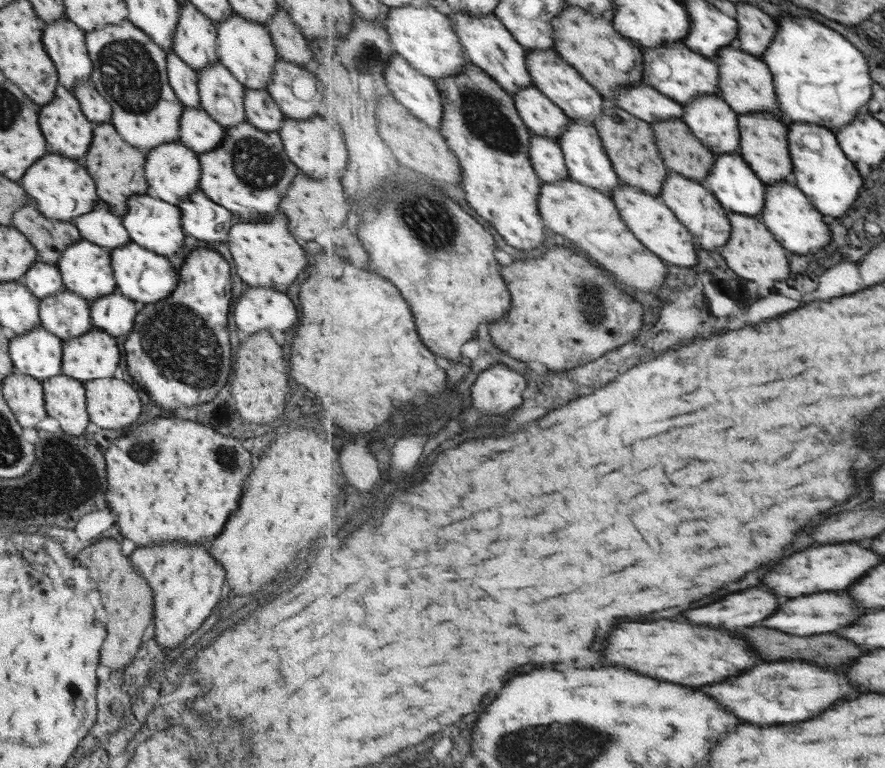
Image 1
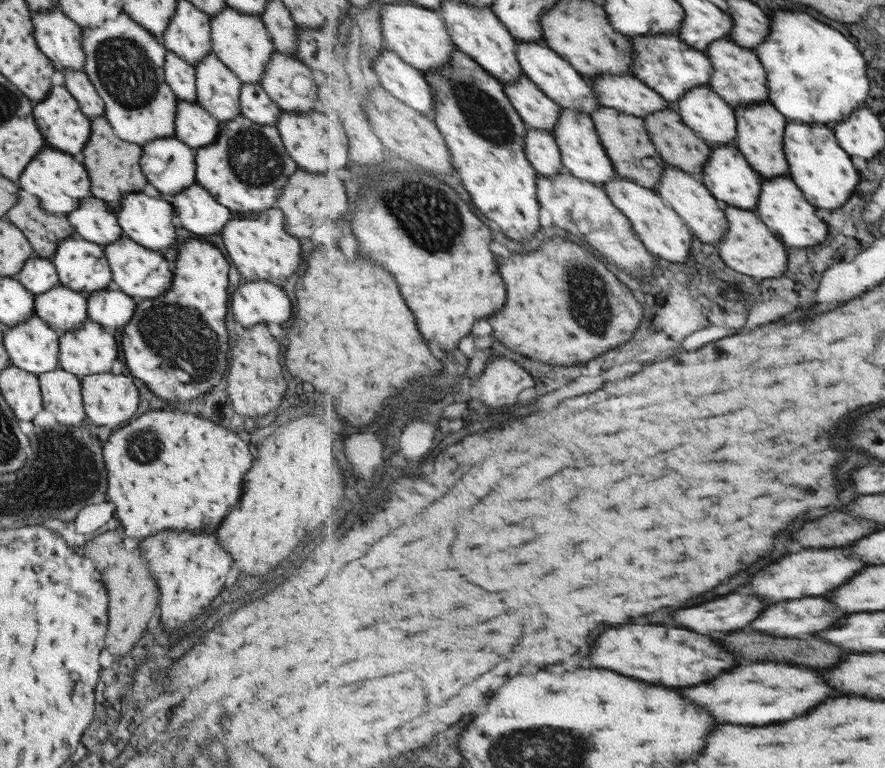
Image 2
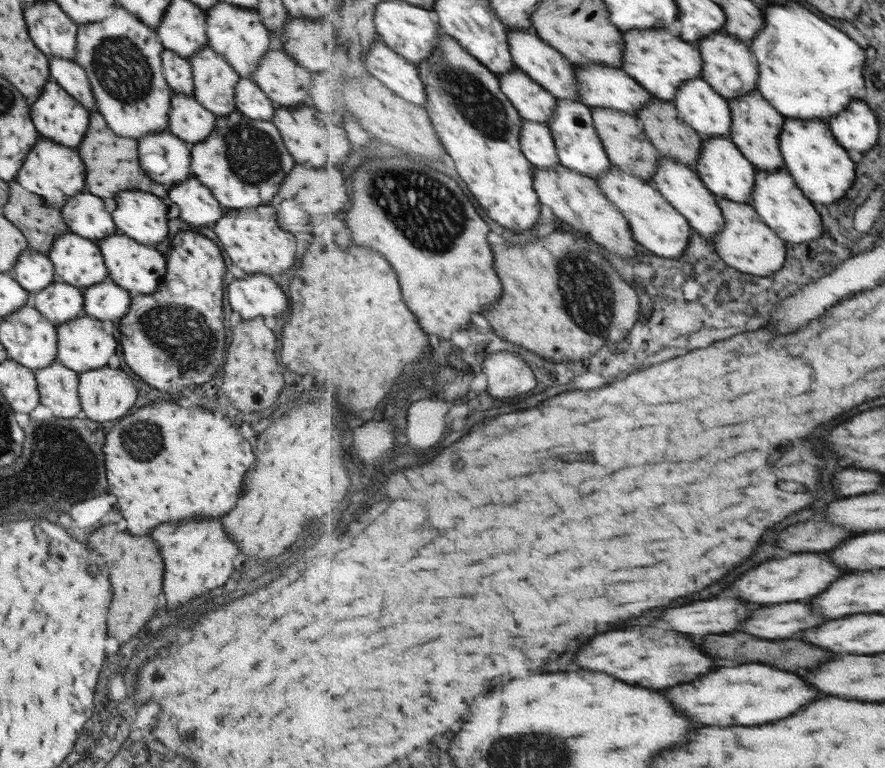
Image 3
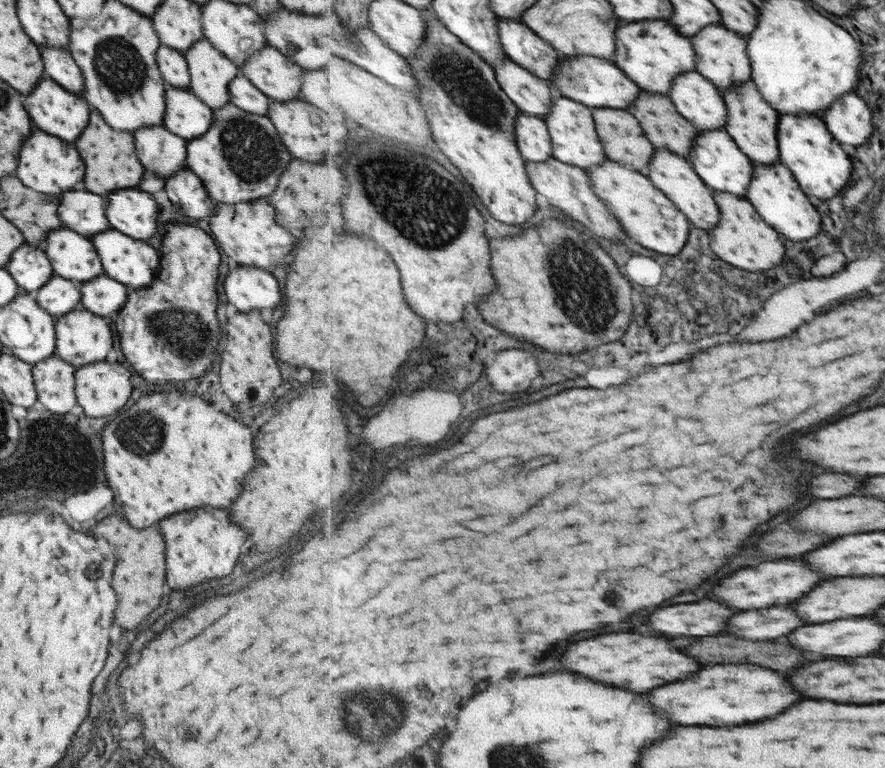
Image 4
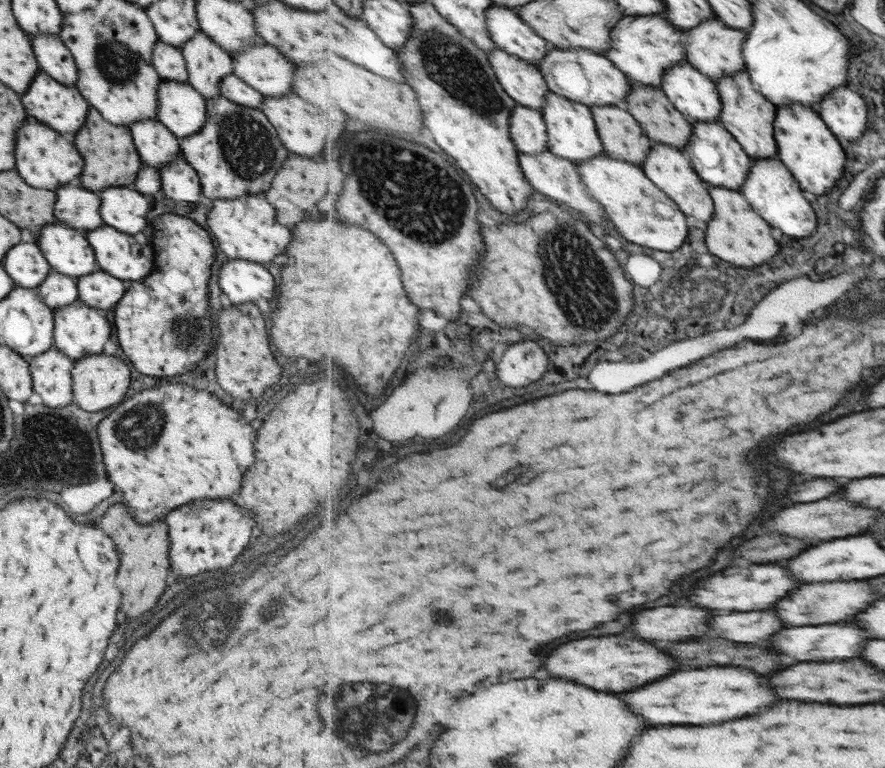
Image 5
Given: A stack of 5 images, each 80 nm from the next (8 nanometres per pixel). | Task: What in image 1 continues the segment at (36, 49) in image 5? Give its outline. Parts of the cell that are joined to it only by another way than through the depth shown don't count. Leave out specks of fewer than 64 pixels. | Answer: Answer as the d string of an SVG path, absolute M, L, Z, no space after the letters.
M77 84L72 92L78 100L80 111L92 124L110 123L111 109L105 99L89 84Z

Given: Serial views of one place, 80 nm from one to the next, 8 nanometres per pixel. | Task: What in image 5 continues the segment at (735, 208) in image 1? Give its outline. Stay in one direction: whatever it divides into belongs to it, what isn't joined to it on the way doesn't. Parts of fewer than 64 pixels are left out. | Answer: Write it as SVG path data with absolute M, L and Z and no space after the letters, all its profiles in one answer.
M721 122L695 123L691 140L683 150L691 159L700 177L709 185L741 191L748 180L748 174L752 172L754 159Z

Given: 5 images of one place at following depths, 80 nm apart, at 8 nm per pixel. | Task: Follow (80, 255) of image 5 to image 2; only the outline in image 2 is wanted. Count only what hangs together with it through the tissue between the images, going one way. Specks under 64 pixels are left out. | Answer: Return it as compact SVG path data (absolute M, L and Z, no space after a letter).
M79 236L64 238L57 244L55 252L49 260L54 264L58 281L62 286L80 291L84 296L94 290L107 289L111 285L111 273L106 261L103 246L87 242Z

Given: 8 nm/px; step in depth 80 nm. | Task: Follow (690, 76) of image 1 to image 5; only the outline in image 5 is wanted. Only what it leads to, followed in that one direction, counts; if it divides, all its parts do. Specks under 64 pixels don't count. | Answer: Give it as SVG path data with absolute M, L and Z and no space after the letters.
M624 15L622 20L612 30L612 43L606 50L606 56L613 60L615 66L625 70L633 80L649 84L651 86L661 86L661 78L665 68L677 64L677 62L688 61L688 51L681 30L677 30L673 24L667 22L667 18L661 15Z

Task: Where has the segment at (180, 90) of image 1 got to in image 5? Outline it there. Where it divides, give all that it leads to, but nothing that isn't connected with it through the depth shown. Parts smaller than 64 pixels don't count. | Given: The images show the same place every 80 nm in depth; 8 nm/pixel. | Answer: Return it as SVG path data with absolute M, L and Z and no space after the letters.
M157 41L153 46L150 61L160 79L171 82L187 81L184 58L180 49Z

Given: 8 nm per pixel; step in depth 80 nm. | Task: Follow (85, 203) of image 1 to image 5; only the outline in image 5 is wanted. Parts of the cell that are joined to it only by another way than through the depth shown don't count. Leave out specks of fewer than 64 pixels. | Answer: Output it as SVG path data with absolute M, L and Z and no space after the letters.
M29 116L18 126L13 152L17 174L26 185L38 189L54 192L57 187L67 185L73 178L77 178L83 168L83 162L71 142L67 142L61 134L49 130L45 124L39 124L39 121Z

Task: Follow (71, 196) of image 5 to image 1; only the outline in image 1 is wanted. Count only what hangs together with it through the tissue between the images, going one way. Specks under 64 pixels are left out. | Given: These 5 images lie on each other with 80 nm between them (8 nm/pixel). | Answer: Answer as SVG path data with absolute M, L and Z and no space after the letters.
M97 199L92 211L75 217L72 224L81 238L111 250L131 241L119 218L120 216L109 214L107 205L101 199Z

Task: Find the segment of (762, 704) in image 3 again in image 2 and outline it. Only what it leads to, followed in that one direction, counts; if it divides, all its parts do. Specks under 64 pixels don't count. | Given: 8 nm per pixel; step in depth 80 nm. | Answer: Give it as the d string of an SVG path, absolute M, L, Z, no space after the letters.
M753 664L753 666L737 666L715 680L703 682L693 688L681 688L691 702L709 710L717 722L721 724L745 724L745 726L765 726L775 722L793 720L797 716L805 716L823 700L837 696L837 692L823 680L823 676L815 674L809 668L787 666L787 664Z

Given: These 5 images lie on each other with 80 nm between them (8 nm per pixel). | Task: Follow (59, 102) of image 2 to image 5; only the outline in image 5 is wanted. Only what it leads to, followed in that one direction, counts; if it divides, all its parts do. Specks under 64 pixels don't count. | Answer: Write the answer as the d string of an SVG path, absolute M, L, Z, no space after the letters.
M40 71L35 74L33 82L29 83L27 90L22 94L21 104L23 104L22 107L27 116L41 124L47 124L49 128L53 128L55 132L61 132L61 134L77 132L81 128L89 108L87 101L75 86L65 86L55 82L53 78Z

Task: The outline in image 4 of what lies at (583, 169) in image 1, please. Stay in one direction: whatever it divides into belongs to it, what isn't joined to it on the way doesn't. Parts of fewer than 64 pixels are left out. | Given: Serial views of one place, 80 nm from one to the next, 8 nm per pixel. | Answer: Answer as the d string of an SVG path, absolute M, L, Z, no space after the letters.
M556 95L550 113L545 119L552 135L554 152L552 156L559 159L560 162L569 163L585 170L607 162L608 156L597 132L596 119L591 107L585 106L585 103Z

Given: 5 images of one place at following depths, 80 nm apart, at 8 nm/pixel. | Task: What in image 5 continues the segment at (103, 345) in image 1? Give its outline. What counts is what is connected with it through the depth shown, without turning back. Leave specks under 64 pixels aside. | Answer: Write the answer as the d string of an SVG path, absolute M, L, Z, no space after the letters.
M78 298L67 306L52 311L52 346L73 362L87 355L101 354L109 338L109 322L99 309L83 304Z

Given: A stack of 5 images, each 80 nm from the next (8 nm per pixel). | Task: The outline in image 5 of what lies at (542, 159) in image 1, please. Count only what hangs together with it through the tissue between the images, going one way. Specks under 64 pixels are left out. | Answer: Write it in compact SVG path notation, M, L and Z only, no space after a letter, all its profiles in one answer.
M517 103L511 119L512 137L521 153L538 155L548 149L548 126L542 111Z

